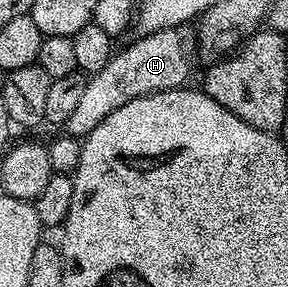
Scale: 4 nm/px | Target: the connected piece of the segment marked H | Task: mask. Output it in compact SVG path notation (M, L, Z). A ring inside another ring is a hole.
M177 27L169 29L161 29L157 33L149 33L148 35L139 35L136 43L131 43L127 48L116 50L112 55L109 65L105 65L105 69L101 69L101 73L90 76L85 85L85 93L81 96L81 102L77 104L77 109L73 109L73 117L69 117L69 121L65 124L66 134L76 137L86 137L93 129L97 129L97 125L101 125L101 121L105 121L105 117L109 117L109 113L113 113L113 109L117 109L121 105L125 105L129 101L133 101L137 97L145 97L151 95L154 91L172 91L175 87L184 86L191 75L191 59L193 63L193 55L186 51L187 39L183 36L184 32Z

